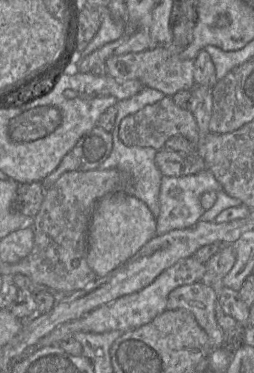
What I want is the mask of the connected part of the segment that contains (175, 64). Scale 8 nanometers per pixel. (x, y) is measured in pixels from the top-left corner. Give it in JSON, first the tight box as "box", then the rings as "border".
{"box":[105,47,195,97],"border":[[[167,47],[150,48],[138,53],[127,53],[108,58],[105,63],[106,75],[117,81],[138,80],[145,88],[156,89],[168,97],[180,90],[191,91],[195,85],[194,60],[181,60]]]}

